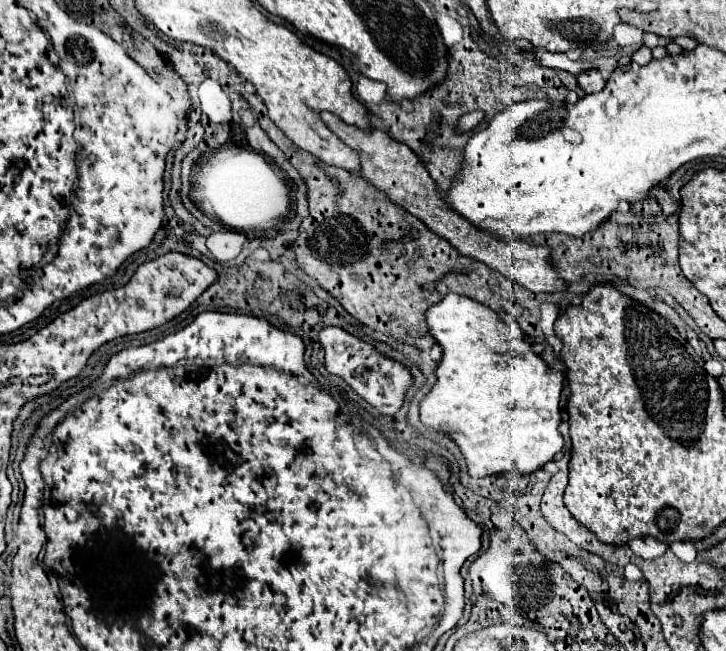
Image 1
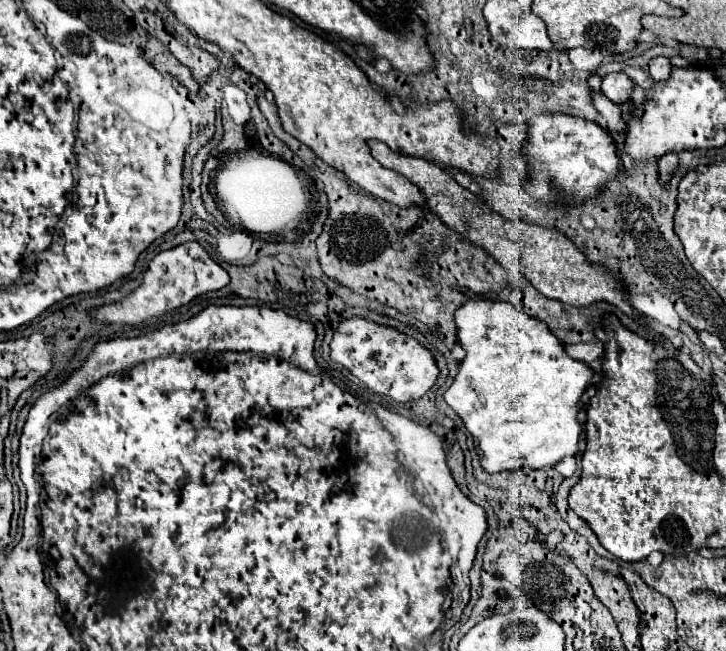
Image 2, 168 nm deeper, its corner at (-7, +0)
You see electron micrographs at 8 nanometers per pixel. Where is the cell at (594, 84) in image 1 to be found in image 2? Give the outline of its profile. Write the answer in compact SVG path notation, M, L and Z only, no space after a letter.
M607 73L601 77L601 91L613 103L625 101L631 97L631 79L623 73Z

